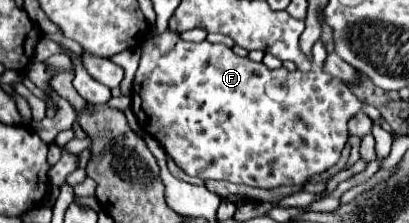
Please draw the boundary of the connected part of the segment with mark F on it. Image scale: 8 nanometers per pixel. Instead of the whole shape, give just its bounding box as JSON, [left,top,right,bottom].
[131,29,363,189]

